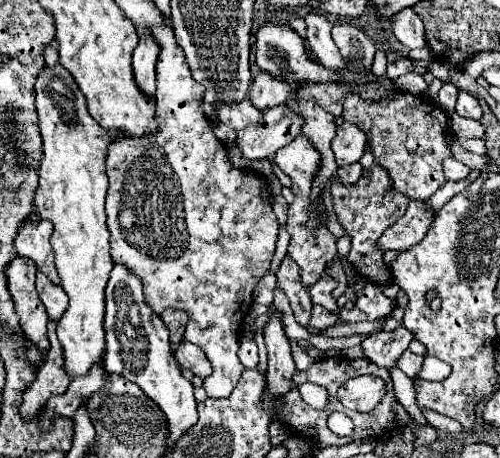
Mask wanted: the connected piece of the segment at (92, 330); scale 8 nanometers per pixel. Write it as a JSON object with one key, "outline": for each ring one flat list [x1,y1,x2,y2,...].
{"outline":[[61,63,53,67,45,65,37,75,35,107,43,139,35,209,45,221,53,223,51,247,55,251,55,267,61,277,61,287,69,297,69,307,57,323,57,337,65,353,65,371,71,377,79,377,87,375,91,365,105,355,103,293,113,269,109,255,111,233,105,223,105,151,111,143,111,135,87,113,87,103,79,85]]}

